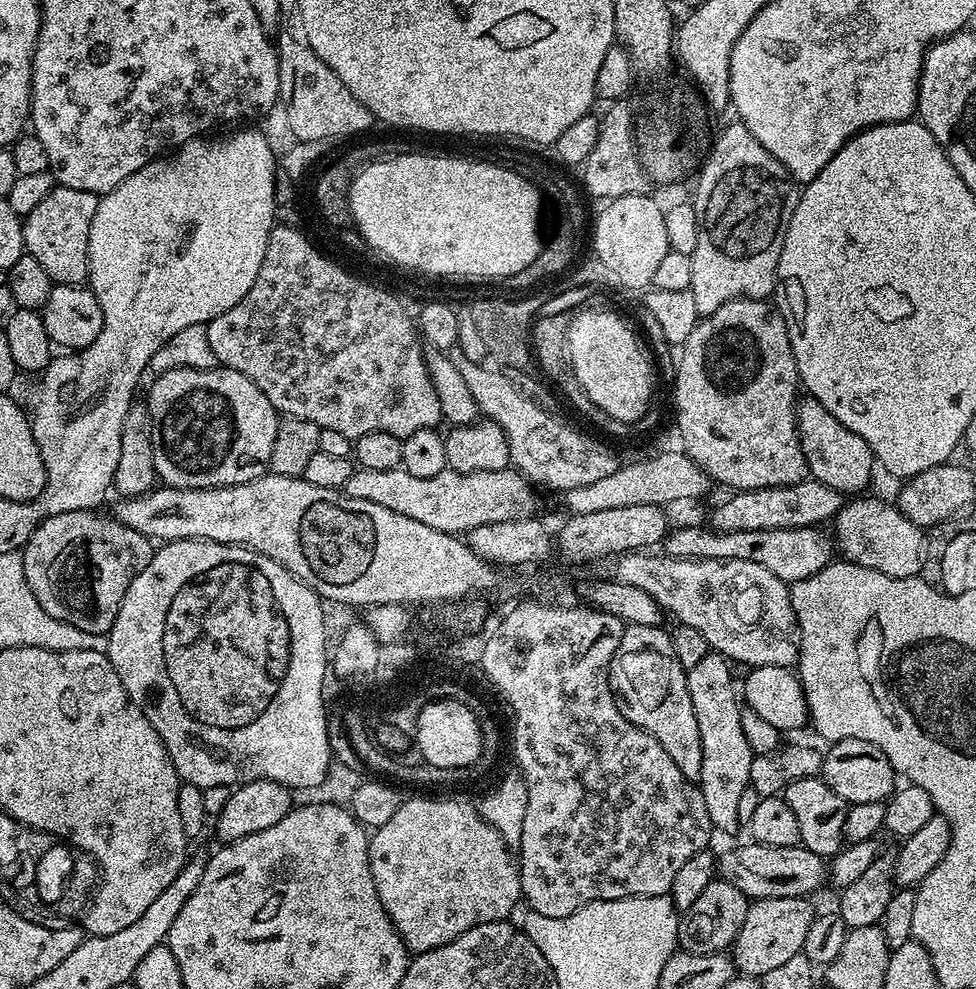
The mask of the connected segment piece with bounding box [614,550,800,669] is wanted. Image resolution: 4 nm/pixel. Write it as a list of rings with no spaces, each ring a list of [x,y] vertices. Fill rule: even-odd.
[[[637,550],[615,557],[616,572],[614,572],[614,578],[626,586],[638,586],[638,590],[646,590],[646,594],[650,594],[650,598],[654,598],[654,602],[658,602],[658,606],[663,608],[665,613],[670,614],[671,619],[673,616],[673,621],[686,626],[694,626],[694,630],[698,630],[706,638],[711,651],[719,652],[727,659],[738,659],[740,662],[746,662],[751,669],[758,666],[778,666],[779,668],[791,669],[799,661],[800,638],[796,626],[796,611],[792,605],[792,593],[789,585],[785,584],[782,578],[774,578],[774,574],[770,574],[770,570],[766,570],[766,566],[758,566],[758,562],[742,562],[741,560],[683,560],[667,554],[648,555],[652,554],[645,554],[643,551]]]

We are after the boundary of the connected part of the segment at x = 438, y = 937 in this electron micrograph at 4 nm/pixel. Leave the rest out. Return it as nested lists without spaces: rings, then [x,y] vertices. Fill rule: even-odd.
[[[416,796],[413,800],[401,799],[398,810],[394,810],[390,822],[386,822],[386,826],[375,829],[371,833],[368,842],[368,857],[370,858],[370,870],[374,874],[374,886],[378,890],[378,898],[382,902],[390,922],[394,922],[402,942],[412,954],[434,950],[438,946],[466,934],[466,930],[470,930],[474,926],[482,926],[486,922],[494,922],[495,920],[508,920],[511,917],[511,912],[516,908],[516,903],[519,905],[522,900],[520,866],[517,857],[504,843],[504,839],[500,837],[500,832],[494,830],[494,826],[490,826],[480,817],[480,809],[473,801],[471,804],[468,800],[431,800],[428,796]]]

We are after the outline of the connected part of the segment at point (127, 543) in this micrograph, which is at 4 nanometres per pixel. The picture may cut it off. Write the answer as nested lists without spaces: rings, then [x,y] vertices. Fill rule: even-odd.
[[[89,510],[48,516],[36,527],[34,534],[30,534],[28,543],[22,549],[26,582],[30,586],[34,598],[38,598],[38,606],[42,606],[42,610],[46,610],[46,614],[50,614],[59,620],[65,620],[70,626],[78,626],[78,630],[86,630],[90,634],[98,634],[99,636],[105,635],[114,626],[114,618],[118,618],[118,610],[122,606],[122,598],[126,598],[126,590],[130,590],[130,582],[134,578],[138,578],[138,574],[142,570],[146,570],[154,551],[153,541],[149,537],[138,534],[138,530],[130,530],[130,526],[118,522],[111,515],[103,516],[102,513],[103,511],[100,510]]]

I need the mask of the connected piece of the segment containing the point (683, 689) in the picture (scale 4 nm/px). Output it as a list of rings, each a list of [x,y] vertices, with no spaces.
[[[629,624],[618,642],[618,650],[608,671],[610,690],[616,704],[631,724],[638,726],[670,754],[674,766],[693,782],[702,774],[702,734],[690,702],[688,673],[674,654],[671,631],[664,626]]]

